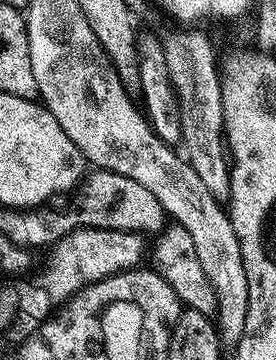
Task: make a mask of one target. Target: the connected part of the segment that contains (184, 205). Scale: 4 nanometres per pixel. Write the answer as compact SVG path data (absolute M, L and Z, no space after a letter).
M47 16L35 28L35 20L31 20L31 30L27 30L27 40L31 48L31 69L35 75L37 98L59 120L63 132L75 140L75 144L85 154L86 159L94 167L110 170L119 176L131 176L131 180L143 184L155 195L155 200L163 204L166 215L176 225L187 228L191 240L195 240L195 256L199 256L199 264L203 264L203 272L207 272L207 280L211 280L213 291L217 296L217 313L215 324L219 329L222 343L236 344L243 336L243 324L247 320L247 272L243 268L243 252L239 248L239 240L235 236L235 228L231 224L226 207L203 185L199 172L191 168L191 164L174 147L168 146L153 130L148 118L139 109L138 103L129 99L130 91L121 82L121 77L103 52L99 40L95 40L95 32L85 22L85 18L71 18L67 24L61 20L55 28L49 26Z

